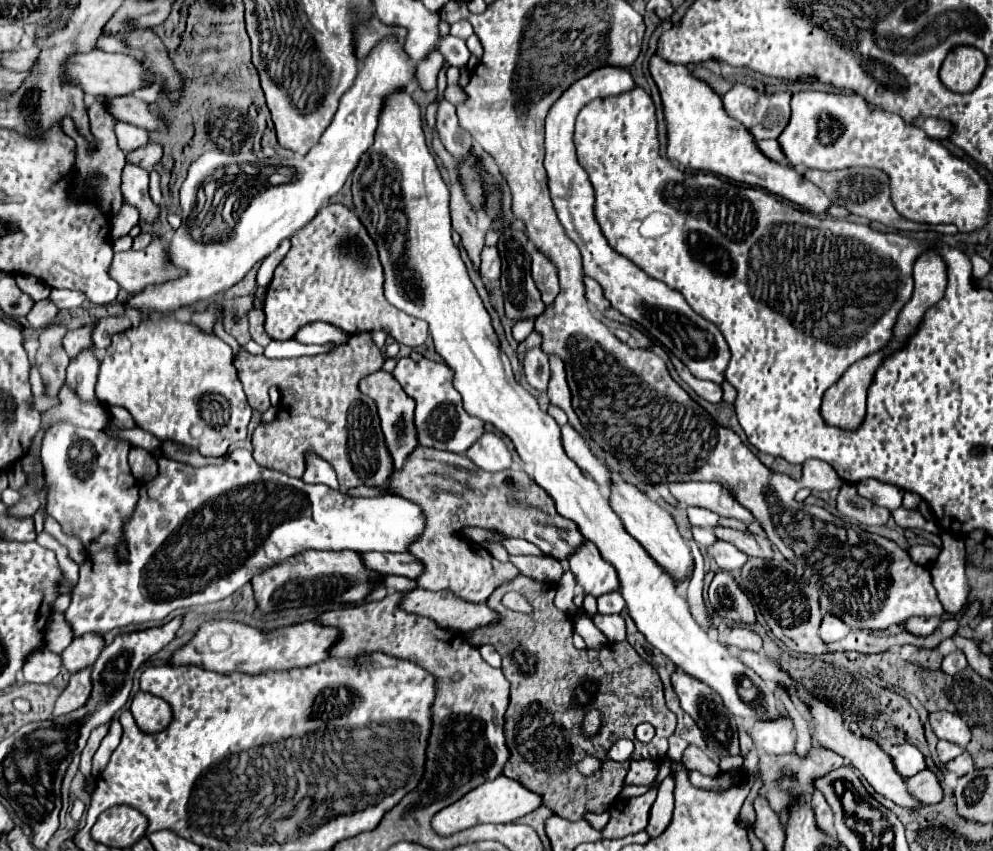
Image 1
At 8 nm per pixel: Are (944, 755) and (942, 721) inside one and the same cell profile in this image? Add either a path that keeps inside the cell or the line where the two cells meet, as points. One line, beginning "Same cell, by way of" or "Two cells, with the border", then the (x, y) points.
Two cells, with the border (939, 740), (950, 741), (955, 745), (960, 745), (961, 747), (964, 747), (965, 749)

